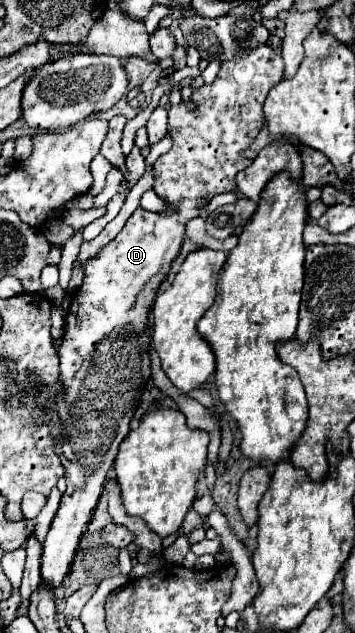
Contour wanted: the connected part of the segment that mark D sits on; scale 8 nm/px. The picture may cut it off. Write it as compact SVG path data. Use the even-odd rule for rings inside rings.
M260 45L244 55L234 55L224 61L214 83L202 85L198 91L190 95L192 103L198 103L198 109L188 109L184 103L172 105L168 109L168 133L172 137L172 149L158 157L154 163L154 185L158 197L166 201L166 211L152 213L138 207L132 217L126 221L124 229L102 247L94 257L90 257L84 265L86 279L84 285L74 293L72 305L66 315L66 331L62 339L60 355L60 383L64 387L66 397L58 397L58 417L62 423L62 437L56 445L56 453L66 469L66 491L62 495L60 507L54 515L50 531L44 541L42 553L42 577L46 587L56 587L64 581L72 567L72 559L78 547L82 533L86 531L88 519L94 513L94 507L102 495L102 487L108 475L108 469L114 465L118 455L118 447L130 431L130 419L140 403L140 397L150 379L150 309L154 305L156 291L166 281L170 273L172 261L180 255L186 223L200 215L200 209L210 203L210 199L218 193L236 189L236 173L246 169L252 161L242 155L244 149L256 139L264 125L262 105L268 91L280 81L284 75L282 51L272 49L270 45Z

